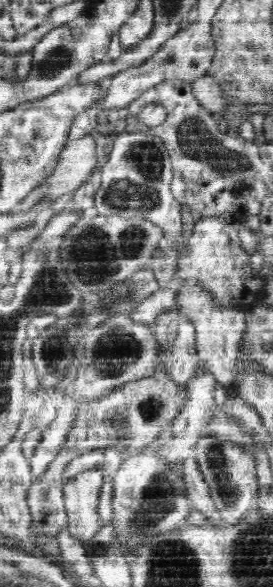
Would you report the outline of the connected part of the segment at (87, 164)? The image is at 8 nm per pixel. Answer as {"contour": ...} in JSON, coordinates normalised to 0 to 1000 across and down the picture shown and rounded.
{"contour":[[[326,228],[253,237],[223,261],[220,284],[125,325],[121,334],[150,337],[150,330],[172,329],[223,334],[311,310],[355,281],[348,235],[348,228]]]}

